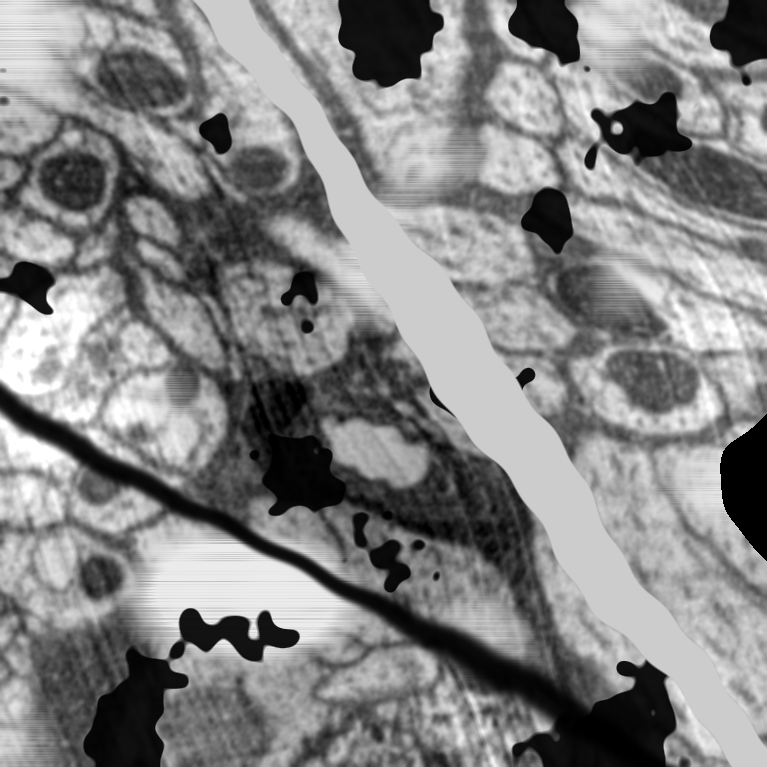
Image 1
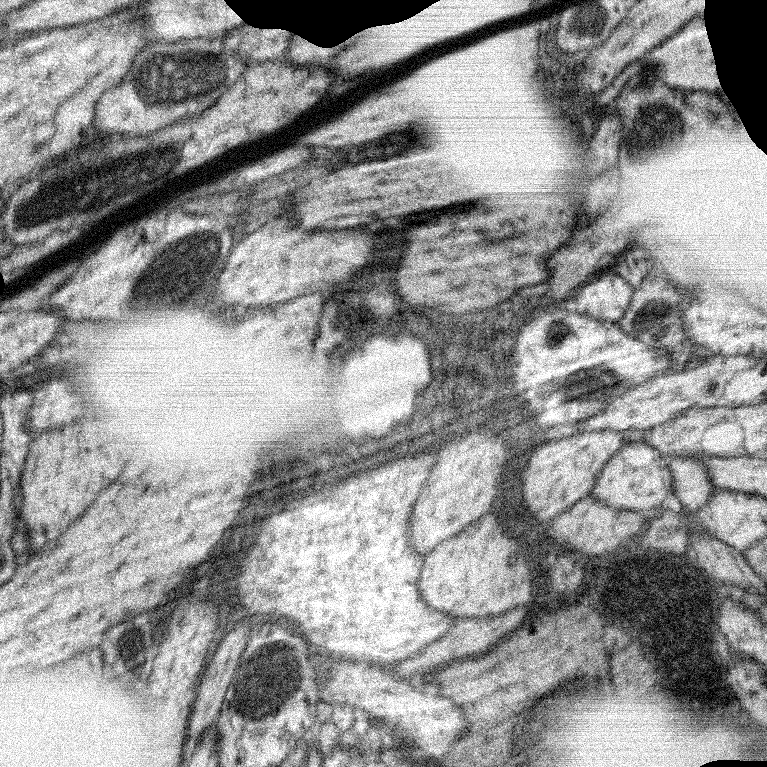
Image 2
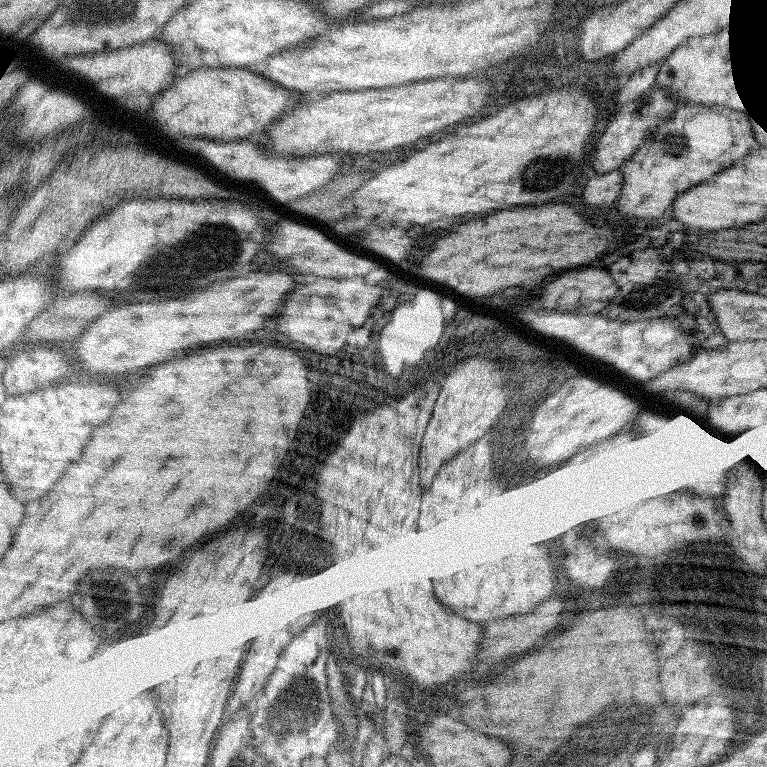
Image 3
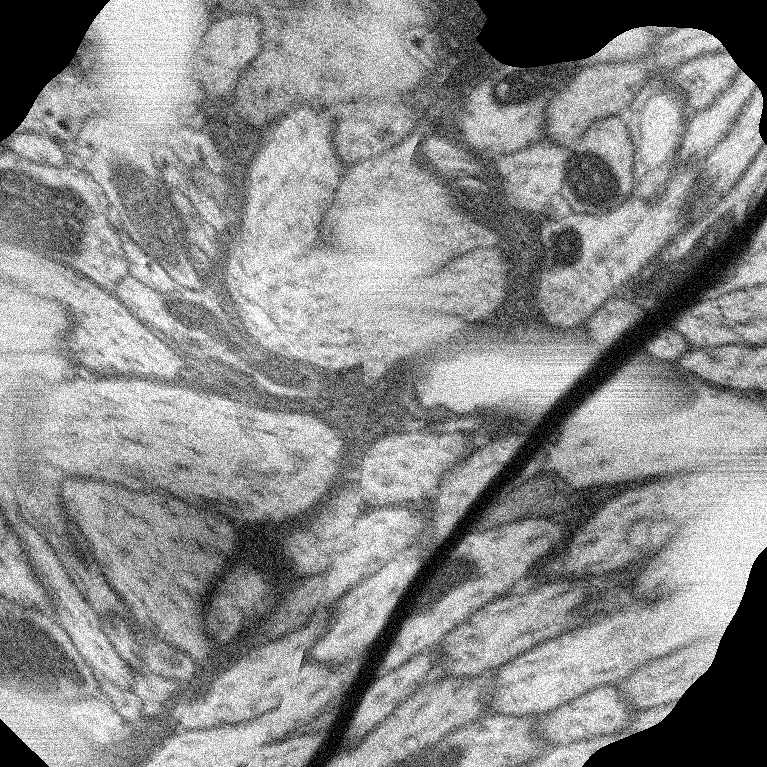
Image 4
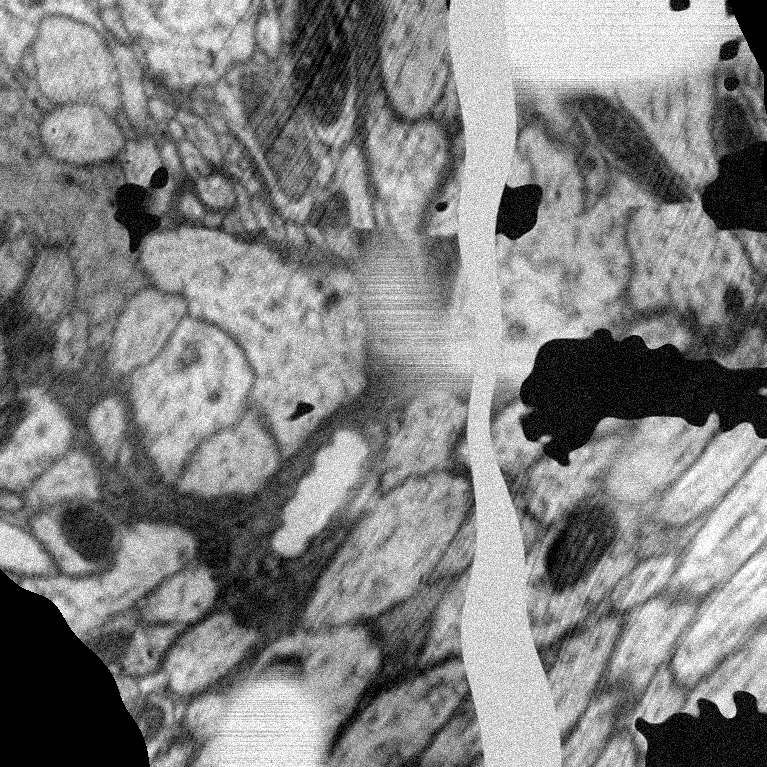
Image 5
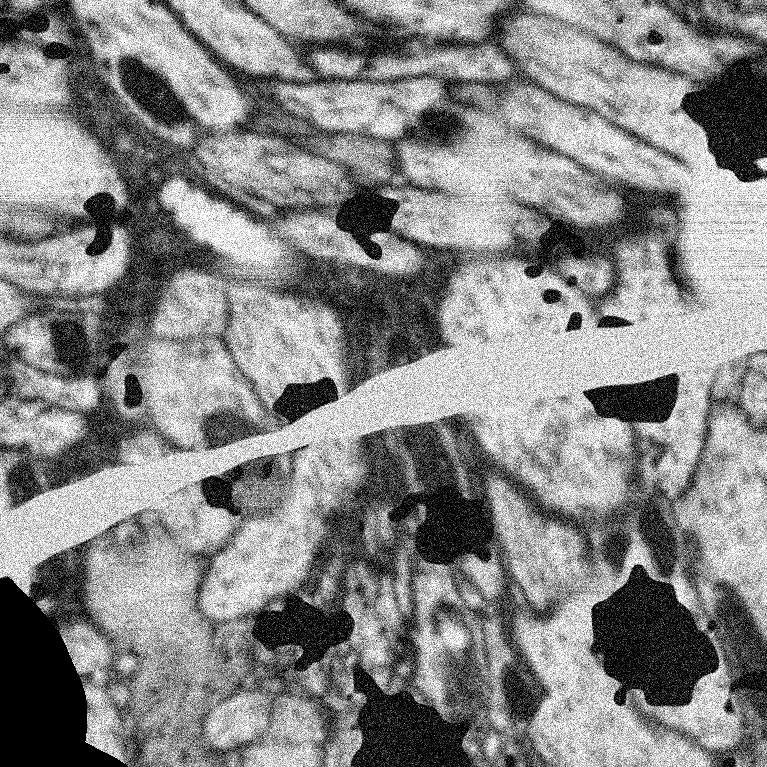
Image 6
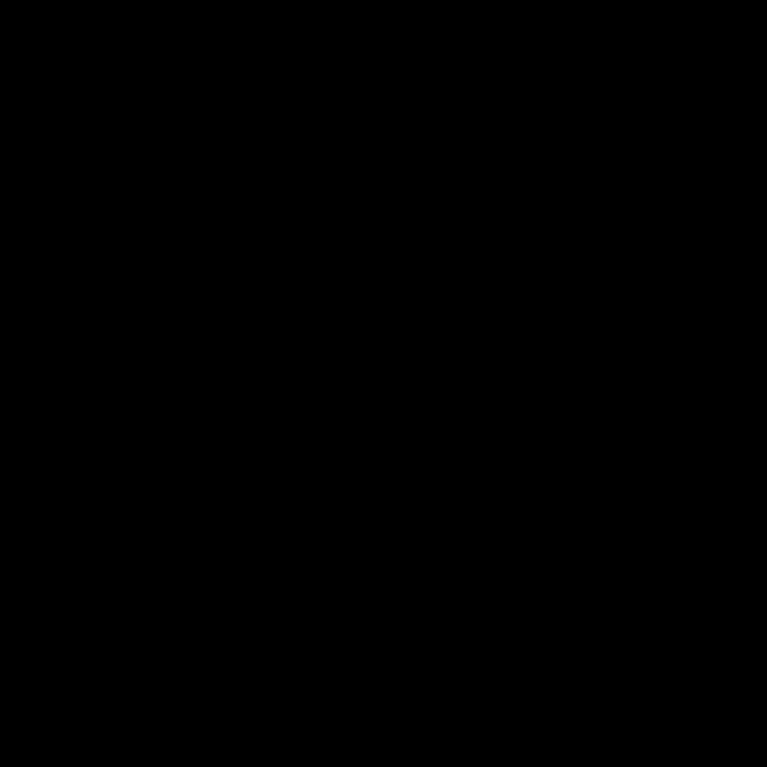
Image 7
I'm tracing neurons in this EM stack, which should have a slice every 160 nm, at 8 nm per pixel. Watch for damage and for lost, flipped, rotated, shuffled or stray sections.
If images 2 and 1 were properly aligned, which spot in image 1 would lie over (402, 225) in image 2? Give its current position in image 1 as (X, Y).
(328, 296)

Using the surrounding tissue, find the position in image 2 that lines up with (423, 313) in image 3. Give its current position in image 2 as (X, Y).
(426, 332)

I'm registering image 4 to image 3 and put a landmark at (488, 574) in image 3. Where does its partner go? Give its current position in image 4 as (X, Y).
(361, 191)

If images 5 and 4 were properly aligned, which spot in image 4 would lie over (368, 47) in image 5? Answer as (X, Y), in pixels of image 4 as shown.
(52, 270)

